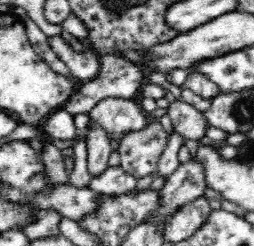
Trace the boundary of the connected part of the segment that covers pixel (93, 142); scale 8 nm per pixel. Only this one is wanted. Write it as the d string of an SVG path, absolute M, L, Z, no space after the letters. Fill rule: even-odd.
M92 121L84 133L89 174L91 177L104 174L110 166L110 155L114 151L109 144L111 135Z

